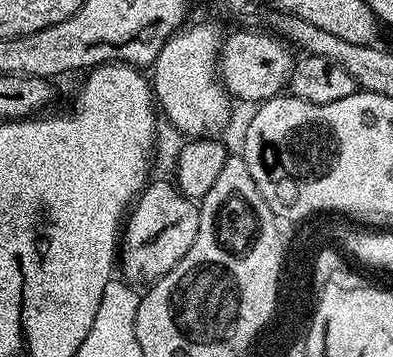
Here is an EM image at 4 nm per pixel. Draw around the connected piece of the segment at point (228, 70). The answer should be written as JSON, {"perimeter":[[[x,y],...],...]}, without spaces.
{"perimeter":[[[270,30],[235,31],[226,36],[219,51],[219,77],[232,100],[250,105],[274,99],[286,88],[293,66],[292,48]]]}

